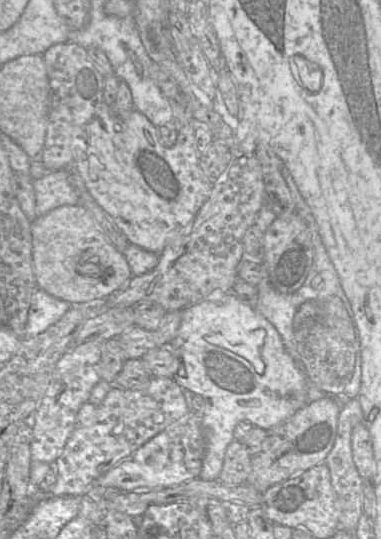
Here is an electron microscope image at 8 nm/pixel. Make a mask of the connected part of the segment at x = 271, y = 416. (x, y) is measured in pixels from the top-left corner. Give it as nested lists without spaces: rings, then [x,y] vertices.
[[[215,290],[211,296],[182,309],[180,327],[169,347],[179,362],[178,371],[172,379],[183,389],[202,396],[205,402],[201,416],[205,451],[198,477],[202,480],[218,479],[226,449],[234,440],[234,429],[240,421],[269,430],[307,403],[307,377],[287,353],[276,328],[233,293]]]

